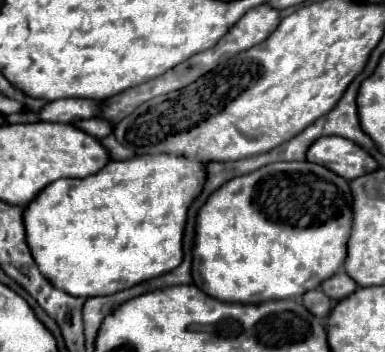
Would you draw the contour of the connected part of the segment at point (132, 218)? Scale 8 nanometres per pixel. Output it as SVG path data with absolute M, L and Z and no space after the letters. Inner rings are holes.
M158 154L156 158L148 156L136 156L132 160L120 160L120 162L108 162L100 172L86 176L86 178L68 178L68 180L56 180L48 184L32 202L24 208L24 230L26 230L26 242L32 252L32 258L36 260L38 270L60 290L64 290L70 296L76 298L94 298L94 296L110 296L120 290L132 288L144 280L156 278L160 274L166 274L168 270L174 270L182 262L182 234L184 234L184 222L190 202L198 196L204 182L204 172L200 162L188 162L186 158L172 158L166 154Z

